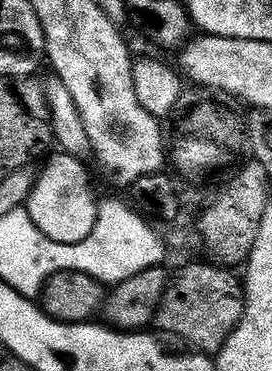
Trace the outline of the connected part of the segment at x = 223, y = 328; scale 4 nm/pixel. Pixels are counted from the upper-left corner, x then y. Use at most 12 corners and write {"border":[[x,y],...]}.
{"border":[[183,264],[154,327],[218,354],[243,316],[232,269]]}

